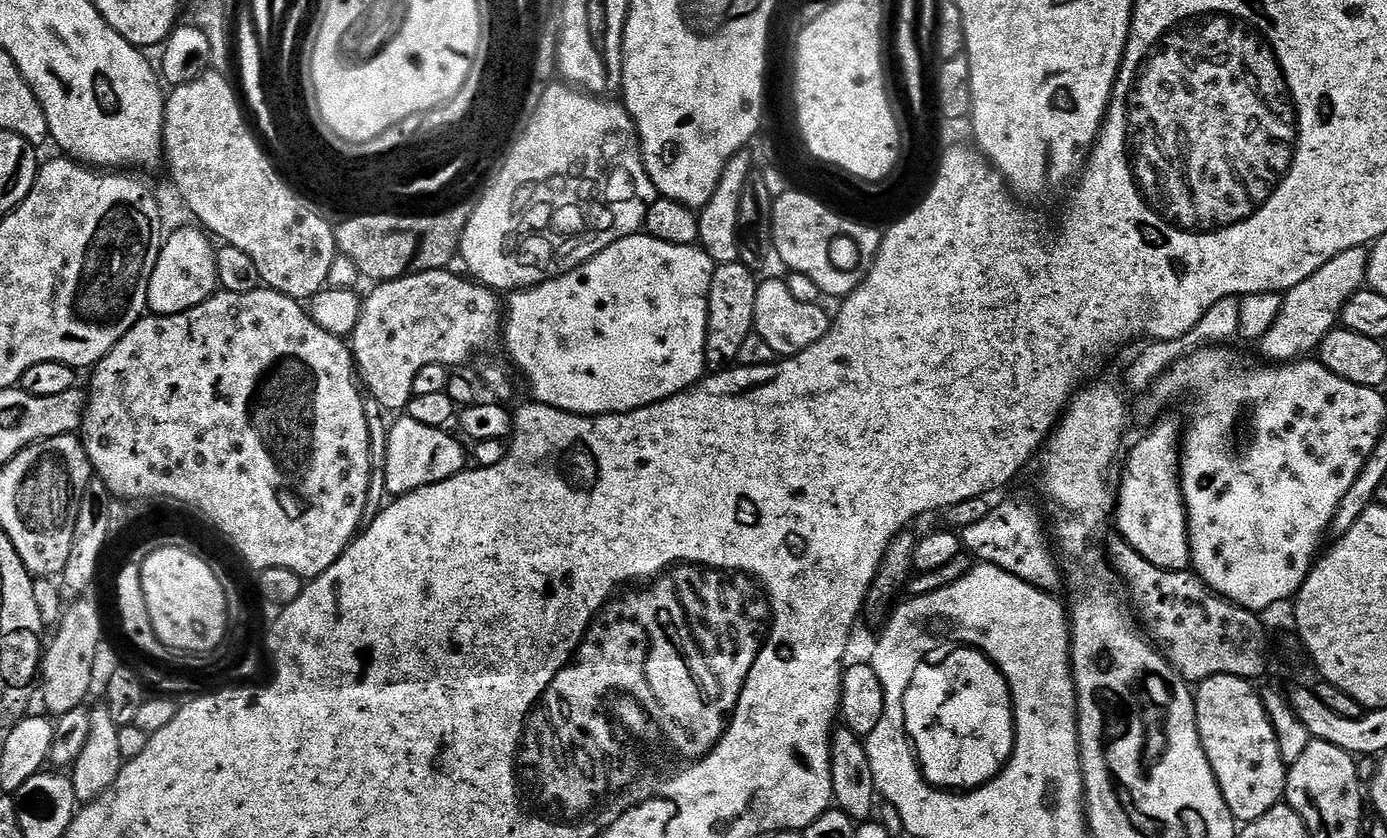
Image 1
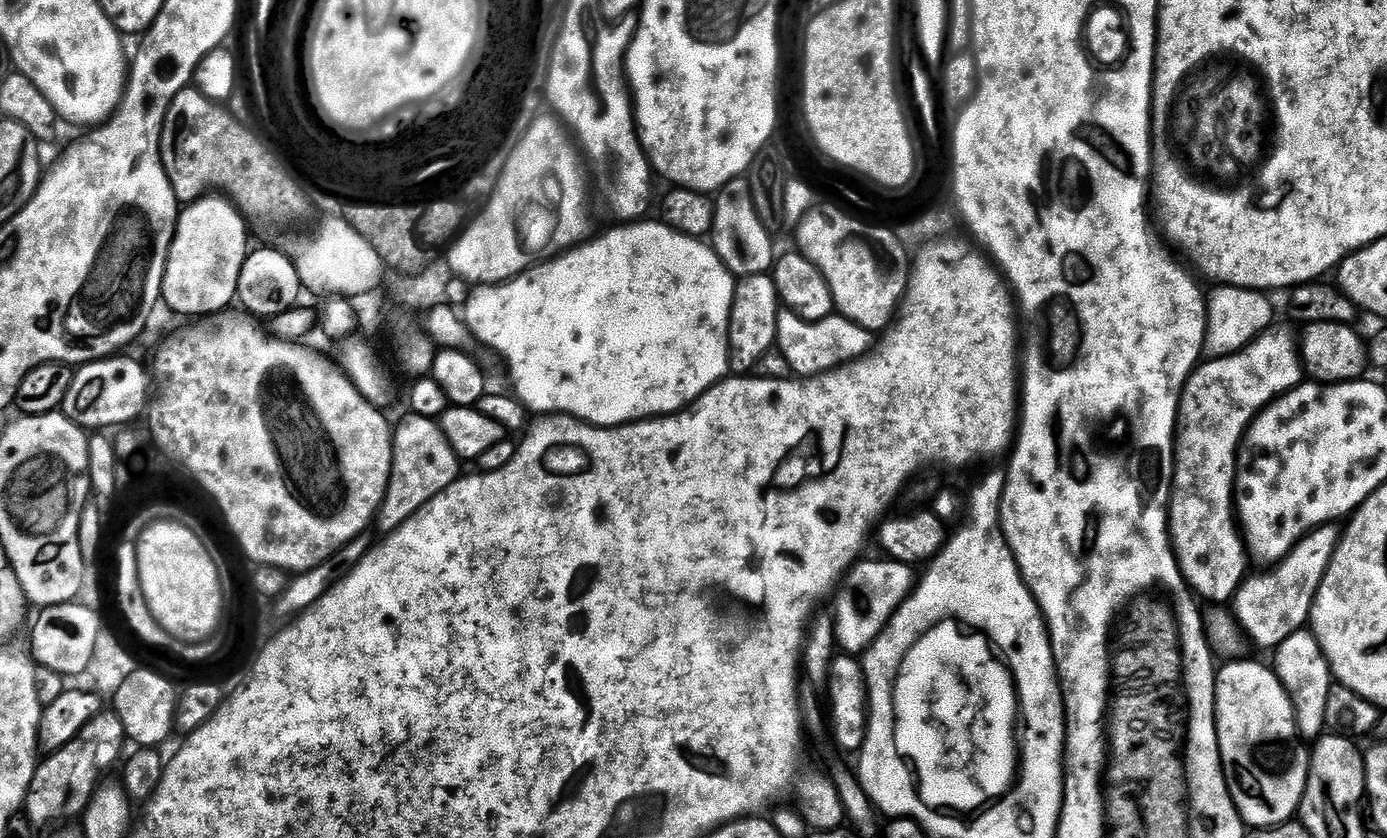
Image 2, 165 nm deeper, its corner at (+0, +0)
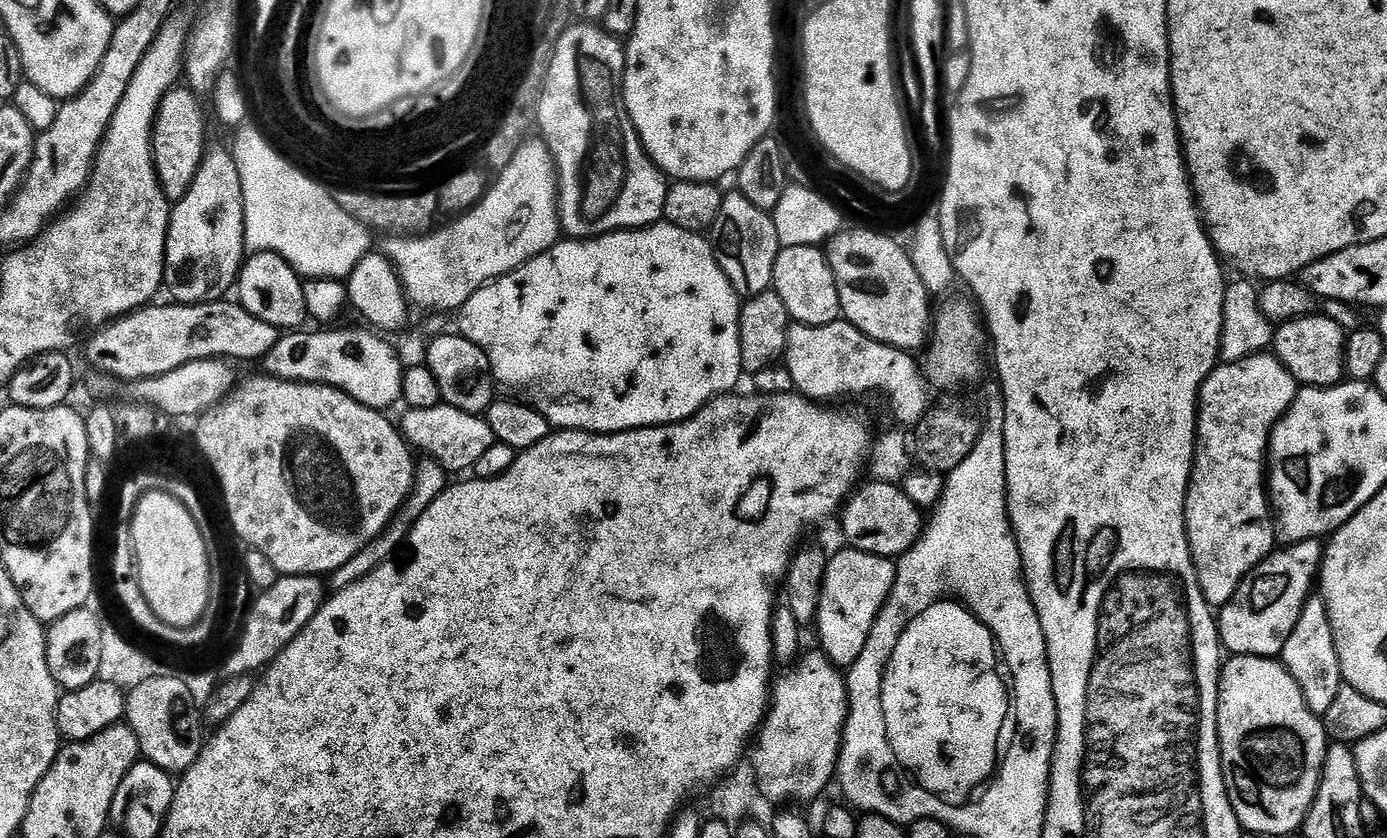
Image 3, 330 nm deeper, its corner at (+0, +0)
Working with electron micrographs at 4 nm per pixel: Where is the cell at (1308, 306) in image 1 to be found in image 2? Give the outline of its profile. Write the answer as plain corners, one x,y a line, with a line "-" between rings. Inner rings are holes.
1271,326
1265,329
1252,343
1246,345
1240,352
1231,353
1220,359
1205,359
1203,363
1197,367
1196,371
1188,377
1188,385
1184,387
1184,393
1180,395
1180,414
1178,417
1178,431
1176,434
1176,443
1174,445
1174,471
1172,473
1172,495
1168,502
1168,534
1172,550
1176,554
1176,561
1180,563
1180,573
1187,580
1189,588
1197,597
1212,600
1213,605
1220,606
1225,602
1231,601
1236,595
1236,591
1240,589
1240,585
1246,579
1246,573
1249,571
1250,565
1249,555
1246,553
1246,545
1242,539
1241,529
1238,527
1237,517
1234,515
1234,489
1236,486
1236,470
1238,467
1238,453
1244,434
1248,430
1248,425
1267,409
1273,400
1283,396
1285,392
1291,388
1297,388
1305,379
1303,363
1300,359
1300,349
1298,347
1298,336
1291,332
1288,328
1278,328

